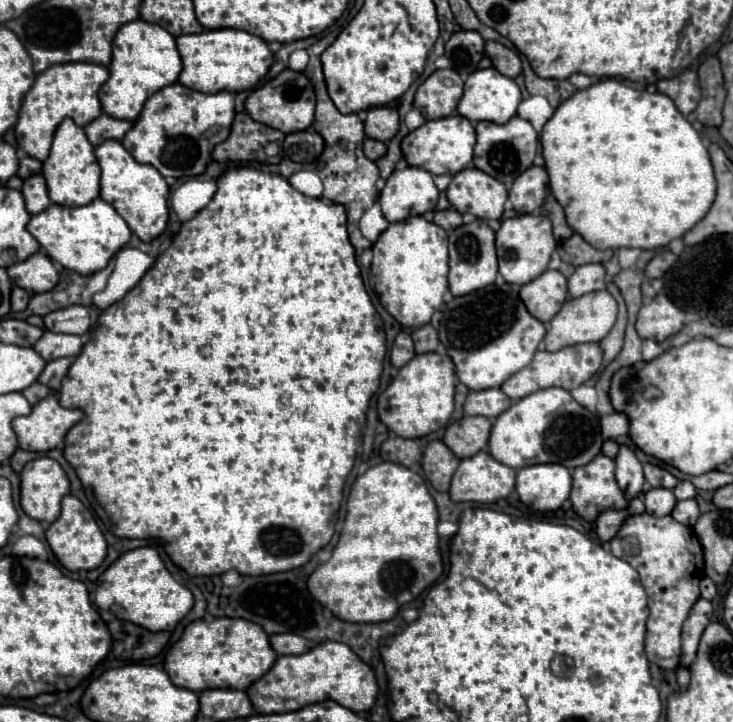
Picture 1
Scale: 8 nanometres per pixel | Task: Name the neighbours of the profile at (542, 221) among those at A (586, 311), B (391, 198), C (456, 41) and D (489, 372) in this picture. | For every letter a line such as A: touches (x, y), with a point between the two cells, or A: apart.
A: apart
B: apart
C: apart
D: touches (509, 283)

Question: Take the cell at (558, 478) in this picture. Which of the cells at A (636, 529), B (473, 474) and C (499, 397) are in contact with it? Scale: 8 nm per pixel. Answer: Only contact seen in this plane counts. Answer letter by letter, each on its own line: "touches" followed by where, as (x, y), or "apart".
A: apart
B: touches (515, 481)
C: apart

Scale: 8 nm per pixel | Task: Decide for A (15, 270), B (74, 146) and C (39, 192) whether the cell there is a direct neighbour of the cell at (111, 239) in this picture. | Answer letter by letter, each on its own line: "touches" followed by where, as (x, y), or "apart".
A: touches (49, 257)
B: touches (75, 206)
C: touches (42, 211)

